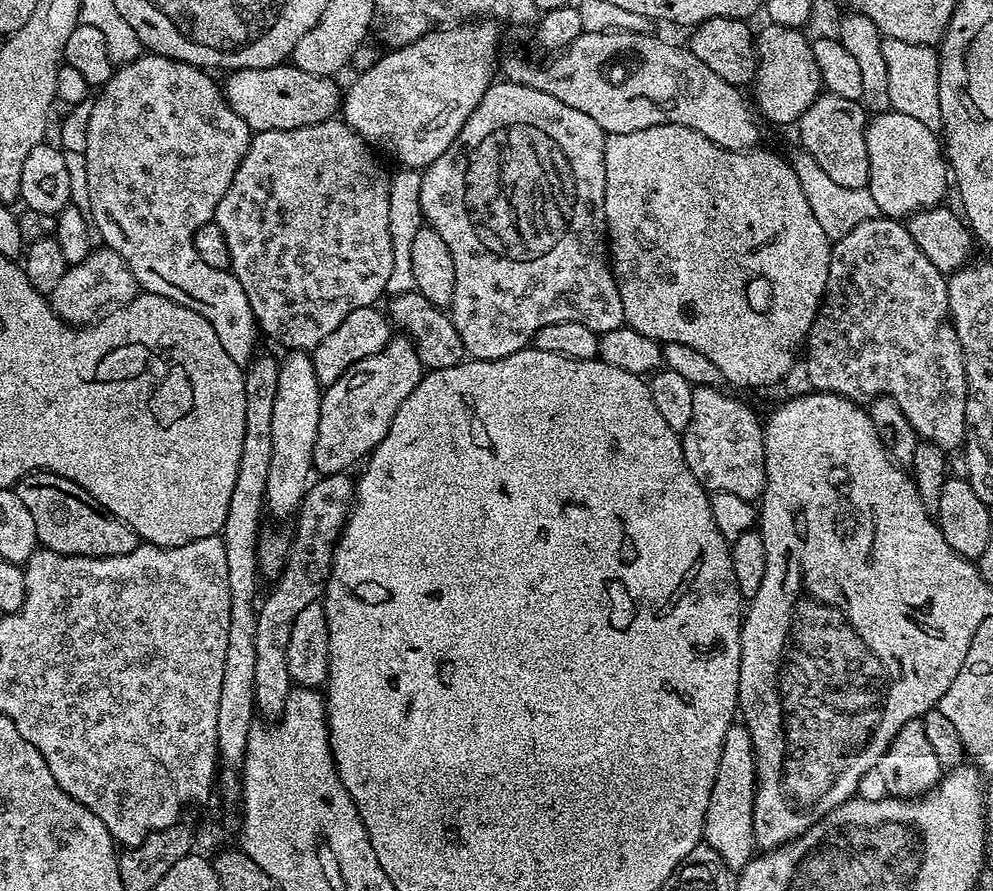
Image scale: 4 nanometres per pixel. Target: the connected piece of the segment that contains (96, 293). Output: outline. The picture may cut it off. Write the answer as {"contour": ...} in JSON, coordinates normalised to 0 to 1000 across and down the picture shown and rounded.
{"contour":[[[101,276],[90,283],[83,295],[69,297],[61,315],[48,330],[48,338],[56,355],[65,364],[84,366],[94,363],[101,351],[111,345],[129,341],[140,328],[140,319],[126,292],[113,278]]]}

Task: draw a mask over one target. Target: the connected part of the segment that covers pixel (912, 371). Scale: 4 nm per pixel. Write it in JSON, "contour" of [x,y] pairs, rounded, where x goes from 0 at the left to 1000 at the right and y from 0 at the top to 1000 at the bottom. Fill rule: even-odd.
{"contour":[[[885,245],[880,247],[868,248],[864,250],[850,267],[841,270],[838,275],[838,284],[836,285],[836,308],[832,316],[832,325],[830,327],[830,336],[826,339],[826,347],[822,349],[820,361],[814,371],[814,380],[812,389],[808,395],[808,403],[812,406],[812,415],[816,415],[816,429],[819,437],[823,440],[839,440],[845,444],[851,444],[853,449],[863,451],[877,451],[884,444],[898,444],[900,451],[904,451],[904,460],[908,460],[908,465],[912,465],[912,474],[916,474],[916,478],[920,478],[923,490],[927,495],[940,498],[950,505],[957,503],[966,504],[971,497],[971,484],[973,483],[973,451],[975,450],[975,425],[973,424],[973,411],[971,410],[971,398],[969,397],[969,388],[965,384],[965,375],[959,368],[959,361],[955,352],[955,315],[952,306],[945,303],[945,299],[941,299],[941,294],[937,294],[937,290],[933,290],[933,285],[928,285],[928,281],[924,281],[924,276],[920,276],[920,267],[916,267],[913,255],[905,246],[902,245]]]}

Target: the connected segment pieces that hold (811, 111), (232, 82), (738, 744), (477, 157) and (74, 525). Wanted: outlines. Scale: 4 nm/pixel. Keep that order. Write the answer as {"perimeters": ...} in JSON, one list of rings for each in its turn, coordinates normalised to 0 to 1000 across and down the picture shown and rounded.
{"perimeters":[[[[827,105],[806,130],[804,162],[820,175],[837,203],[857,213],[873,211],[876,195],[876,177],[872,173],[874,137],[875,131],[867,113]]],[[[293,70],[277,72],[271,76],[239,76],[229,82],[230,91],[225,91],[224,102],[230,118],[242,129],[255,149],[272,146],[296,146],[304,141],[316,141],[320,137],[335,134],[344,121],[344,99],[337,94],[333,85],[308,82]]],[[[738,810],[731,819],[727,851],[723,851],[723,869],[719,869],[719,887],[715,887],[715,905],[711,905],[708,946],[725,960],[728,973],[744,976],[751,973],[762,955],[759,941],[759,896],[761,895],[761,847],[757,829],[748,811]]],[[[496,92],[491,98],[489,105],[485,105],[485,114],[481,114],[481,119],[475,125],[473,132],[469,132],[465,146],[459,152],[455,163],[436,184],[432,184],[430,189],[426,190],[423,200],[423,241],[429,248],[430,255],[441,258],[441,263],[445,263],[445,268],[449,270],[449,276],[453,276],[453,285],[457,290],[457,334],[453,342],[453,354],[458,364],[458,369],[461,370],[462,378],[465,379],[468,396],[474,403],[478,404],[501,404],[502,402],[512,401],[514,397],[518,397],[522,393],[531,389],[535,385],[538,375],[547,368],[547,366],[557,365],[559,361],[583,361],[586,366],[590,366],[591,369],[594,369],[595,373],[599,373],[601,376],[627,367],[630,361],[629,352],[626,348],[626,334],[622,330],[620,311],[616,308],[612,270],[610,268],[610,253],[608,249],[608,223],[610,222],[608,158],[610,149],[602,141],[602,137],[598,137],[598,132],[594,132],[594,128],[586,128],[586,123],[582,123],[578,119],[570,119],[570,114],[562,114],[562,110],[558,110],[558,105],[550,105],[546,101],[538,101],[538,97],[530,97],[529,94],[507,93]]],[[[30,530],[14,544],[18,559],[22,559],[30,581],[34,581],[36,605],[43,614],[54,617],[63,624],[122,624],[131,622],[139,609],[139,603],[131,590],[127,590],[118,579],[112,579],[103,570],[96,559],[83,545],[70,541],[70,536],[53,530]]]]}

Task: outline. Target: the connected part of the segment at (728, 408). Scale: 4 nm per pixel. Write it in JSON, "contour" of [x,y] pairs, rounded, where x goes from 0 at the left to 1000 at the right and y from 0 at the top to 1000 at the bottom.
{"contour":[[[724,434],[701,435],[699,469],[687,487],[691,523],[714,553],[743,554],[743,559],[764,562],[769,554],[769,477],[755,455],[725,439]]]}

